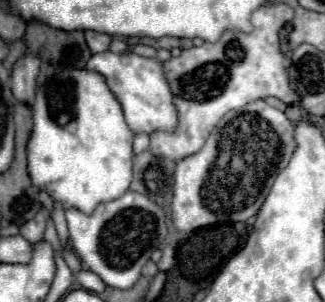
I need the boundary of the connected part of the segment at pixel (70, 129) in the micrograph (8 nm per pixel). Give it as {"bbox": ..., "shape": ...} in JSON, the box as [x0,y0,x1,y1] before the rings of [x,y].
{"bbox":[27,64,133,214],"shape":[[[59,64],[41,68],[31,110],[33,134],[27,154],[29,176],[37,190],[45,190],[65,208],[79,208],[85,214],[129,190],[133,132],[127,128],[123,110],[103,76]]]}

